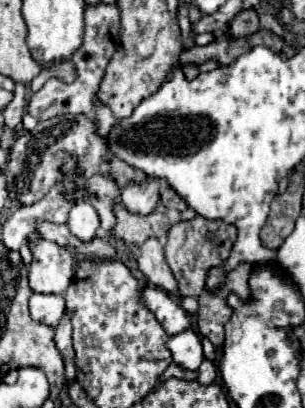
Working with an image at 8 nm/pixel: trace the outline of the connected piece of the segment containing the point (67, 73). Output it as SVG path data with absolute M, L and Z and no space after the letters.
M71 62L61 64L61 66L59 66L59 64L53 64L53 66L49 66L49 68L41 70L41 72L33 78L33 82L31 82L33 90L39 90L39 88L45 84L45 80L47 80L47 78L51 78L51 76L61 78L63 82L71 82L71 80L75 80L75 78L77 78L77 70L75 70L75 66L73 66Z

